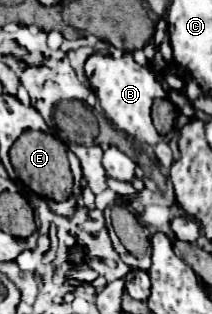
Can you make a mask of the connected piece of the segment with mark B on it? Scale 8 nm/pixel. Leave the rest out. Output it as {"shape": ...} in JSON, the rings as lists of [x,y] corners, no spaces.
{"shape":[[[125,52],[121,58],[93,54],[85,62],[85,76],[87,76],[93,92],[97,94],[105,116],[119,130],[123,130],[131,138],[143,140],[143,142],[153,144],[153,146],[163,140],[163,136],[155,130],[155,126],[151,122],[151,106],[153,106],[155,96],[165,98],[167,92],[165,92],[163,84],[155,78],[151,68],[139,66],[129,52]]]}

